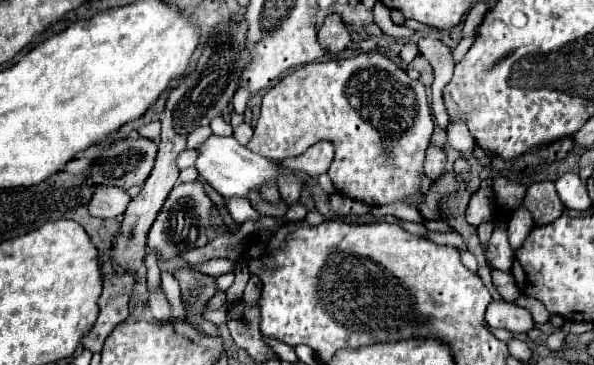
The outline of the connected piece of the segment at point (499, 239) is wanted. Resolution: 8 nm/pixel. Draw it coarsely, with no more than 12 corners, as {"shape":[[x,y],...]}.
{"shape":[[494,229],[488,259],[494,269],[512,271],[512,249],[504,229]]}

